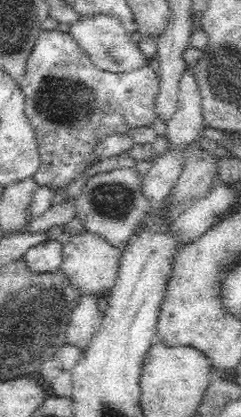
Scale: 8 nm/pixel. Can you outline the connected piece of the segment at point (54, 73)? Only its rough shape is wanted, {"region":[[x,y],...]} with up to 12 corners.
{"region":[[43,29],[20,89],[38,186],[60,190],[110,135],[151,126],[154,65],[105,73]]}

